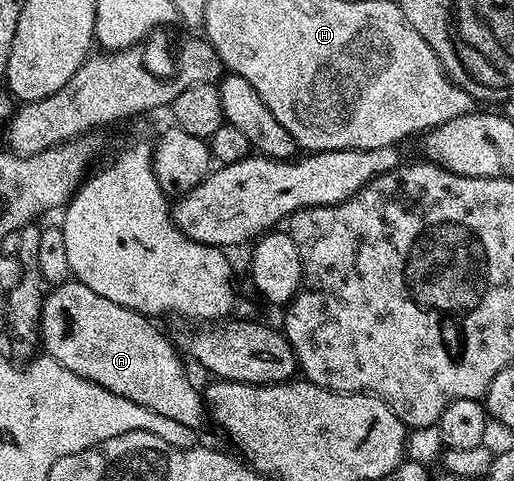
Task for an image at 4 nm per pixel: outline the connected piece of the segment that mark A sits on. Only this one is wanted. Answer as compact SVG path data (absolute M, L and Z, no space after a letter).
M72 278L63 284L57 284L44 297L42 314L40 315L40 338L42 348L47 355L54 357L66 370L118 394L122 398L130 398L130 402L138 402L138 406L146 406L154 410L154 414L162 414L162 418L174 418L182 426L200 430L204 420L206 424L206 400L194 385L188 381L184 373L184 364L180 361L181 353L164 337L155 319L143 316L141 312L130 310L126 306L118 306L118 302L110 302L110 298L102 298L102 294L94 294L90 286Z

